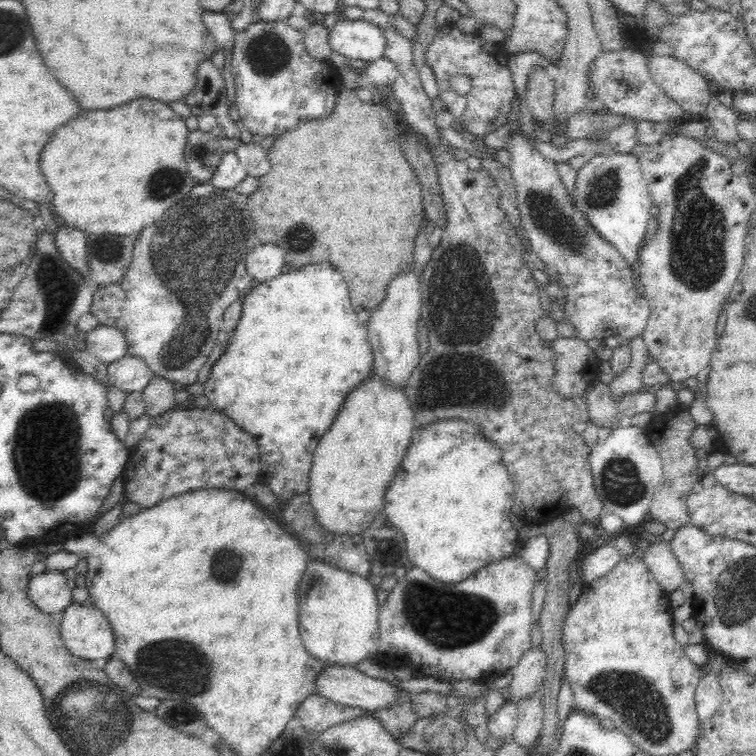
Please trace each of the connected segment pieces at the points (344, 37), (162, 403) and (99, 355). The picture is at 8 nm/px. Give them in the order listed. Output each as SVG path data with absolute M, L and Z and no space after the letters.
M339 19L332 29L327 29L327 41L331 52L342 54L351 60L375 61L383 56L386 39L383 29L362 19Z
M154 375L141 390L145 402L146 414L158 417L175 405L174 383L160 375Z
M100 325L96 330L86 333L88 352L100 361L105 368L127 355L125 336L117 328Z

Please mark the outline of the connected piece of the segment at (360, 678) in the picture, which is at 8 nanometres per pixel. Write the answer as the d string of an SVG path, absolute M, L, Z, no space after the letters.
M341 664L320 667L313 683L313 692L318 696L323 696L336 705L356 707L369 712L374 712L380 708L388 708L397 697L397 690L400 689L386 680L370 677L355 667L342 666Z

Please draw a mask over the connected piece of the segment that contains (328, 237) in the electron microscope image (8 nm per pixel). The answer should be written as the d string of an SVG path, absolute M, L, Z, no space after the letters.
M342 86L336 93L335 105L330 114L310 119L306 124L296 125L294 128L290 128L288 132L283 132L280 136L275 137L273 144L267 148L270 168L266 174L259 177L257 189L247 196L248 210L250 210L250 214L256 223L256 233L260 243L274 242L274 244L280 244L286 252L286 260L294 266L306 266L306 264L318 262L322 258L336 264L336 268L346 276L354 308L367 308L373 311L384 300L386 285L392 278L398 272L412 270L417 232L424 228L426 221L421 199L421 186L410 168L409 162L404 158L399 141L401 130L398 128L396 121L394 113L381 98L365 102L356 95L354 89Z

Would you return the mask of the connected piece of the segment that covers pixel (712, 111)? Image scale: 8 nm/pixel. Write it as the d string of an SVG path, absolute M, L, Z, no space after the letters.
M712 78L706 81L710 100L704 112L705 121L714 128L716 139L734 144L735 140L740 139L737 130L739 114L732 107L720 103L718 99L718 94L722 91L720 85Z

